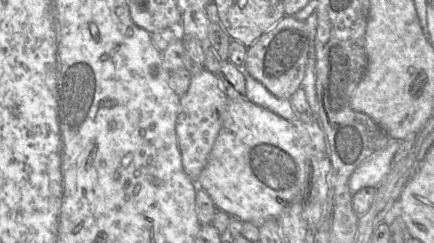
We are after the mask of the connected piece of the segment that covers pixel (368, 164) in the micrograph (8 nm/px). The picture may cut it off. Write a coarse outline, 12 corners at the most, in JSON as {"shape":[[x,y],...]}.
{"shape":[[391,140],[352,173],[351,194],[377,188],[403,140]]}

